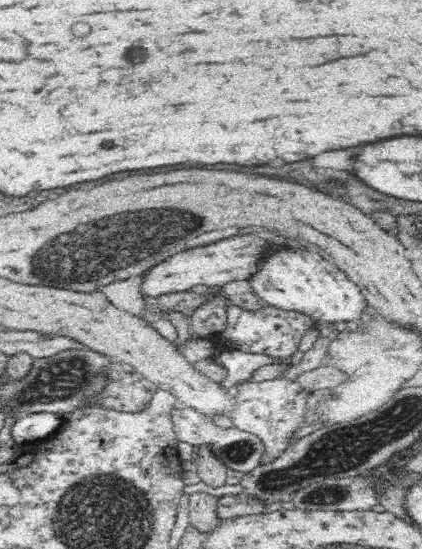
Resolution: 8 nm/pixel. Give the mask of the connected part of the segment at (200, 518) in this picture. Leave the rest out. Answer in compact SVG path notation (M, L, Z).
M194 492L188 495L187 511L191 514L191 524L205 533L215 530L221 520L217 519L218 497L205 492Z

